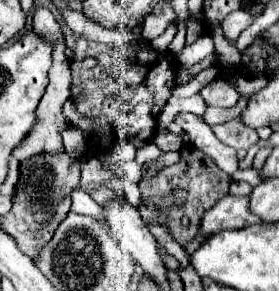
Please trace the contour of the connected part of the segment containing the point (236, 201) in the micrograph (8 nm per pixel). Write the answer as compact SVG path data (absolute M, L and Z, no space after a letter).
M227 194L201 216L199 234L203 238L209 238L215 232L239 230L239 228L247 228L251 224L259 224L259 218L251 216L249 198Z

